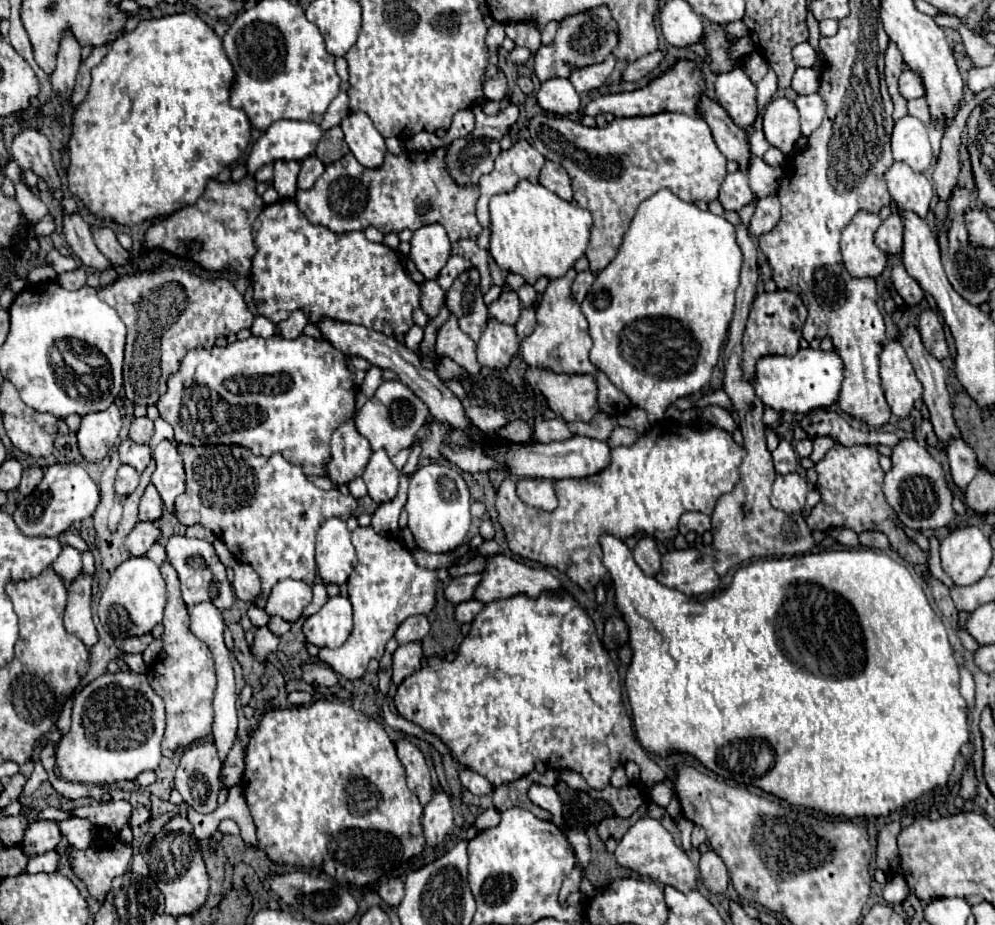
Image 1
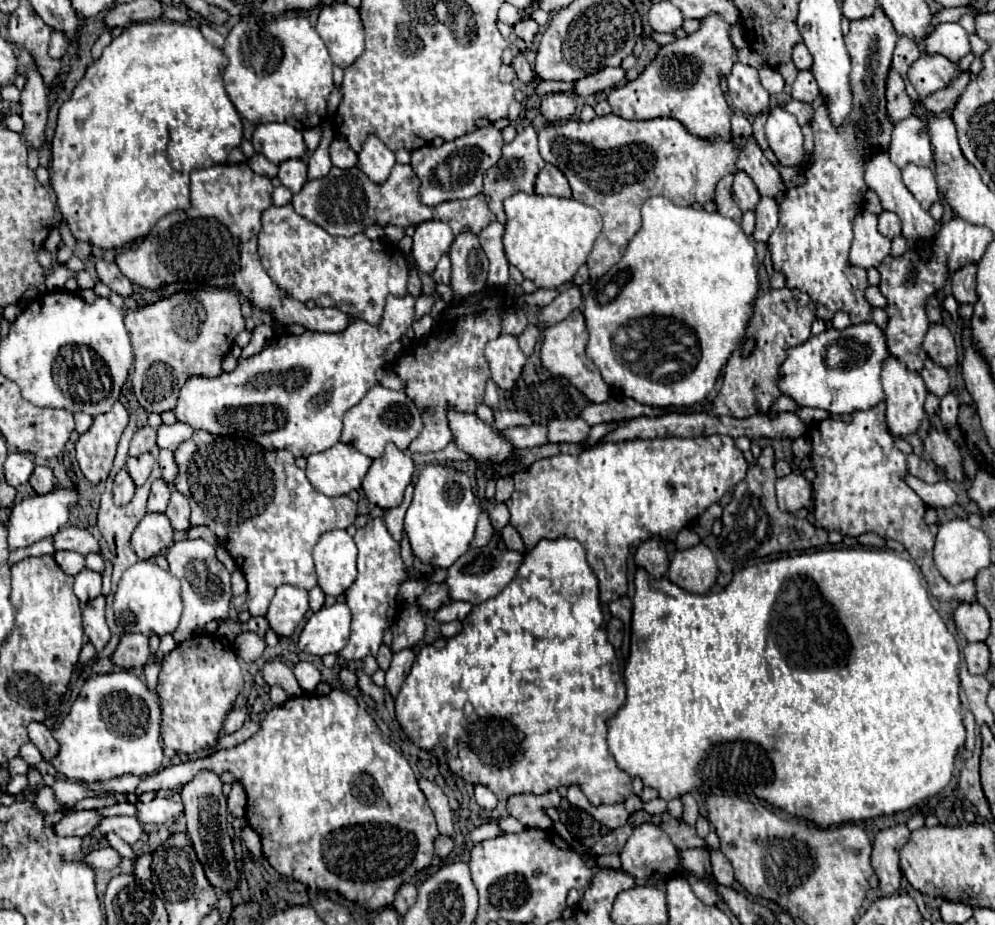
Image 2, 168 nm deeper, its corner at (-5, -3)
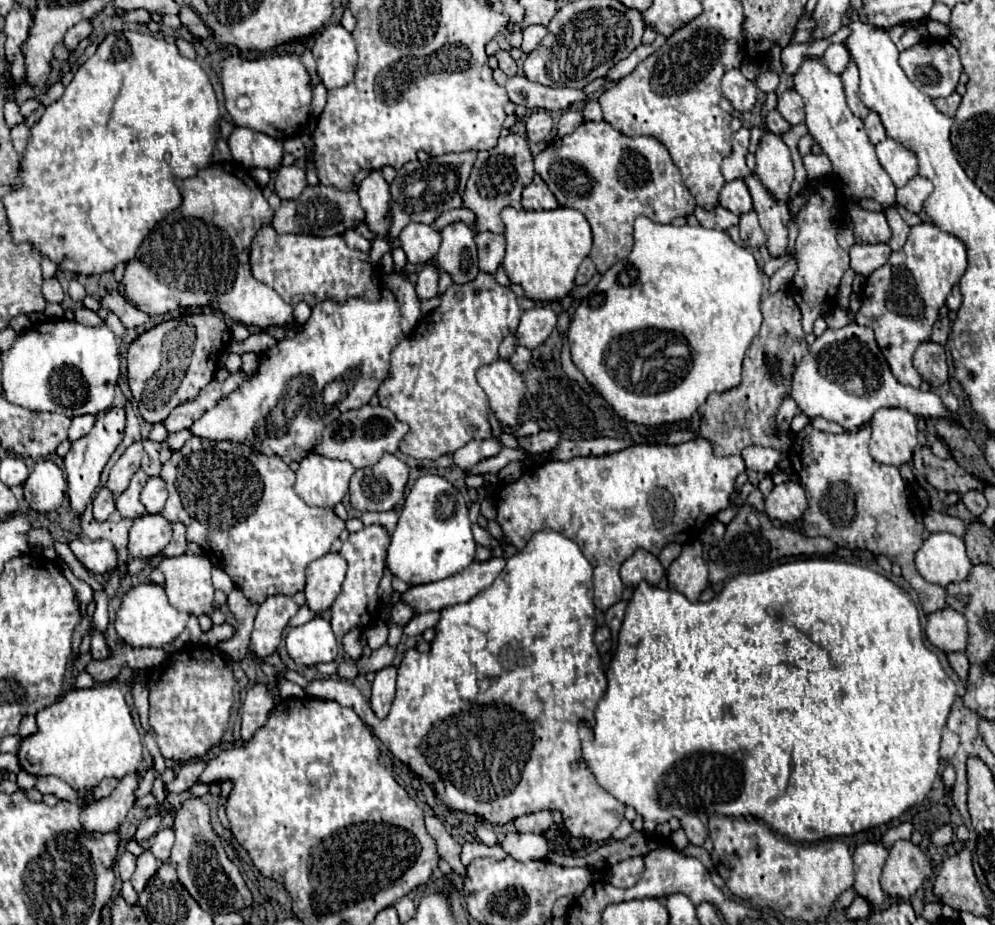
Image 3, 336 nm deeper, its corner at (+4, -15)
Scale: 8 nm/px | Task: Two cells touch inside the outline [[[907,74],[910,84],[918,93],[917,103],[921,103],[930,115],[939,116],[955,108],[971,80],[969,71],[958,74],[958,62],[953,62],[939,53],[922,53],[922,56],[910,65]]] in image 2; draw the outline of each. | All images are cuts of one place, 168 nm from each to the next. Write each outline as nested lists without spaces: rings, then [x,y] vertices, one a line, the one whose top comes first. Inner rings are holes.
[[[922,53],[907,72],[910,84],[918,93],[918,102],[938,90],[947,88],[958,74],[958,62],[939,53]]]
[[[965,71],[943,90],[938,90],[930,96],[927,96],[921,103],[921,106],[930,113],[930,115],[942,116],[945,111],[955,108],[960,96],[966,91],[971,80],[969,71]]]

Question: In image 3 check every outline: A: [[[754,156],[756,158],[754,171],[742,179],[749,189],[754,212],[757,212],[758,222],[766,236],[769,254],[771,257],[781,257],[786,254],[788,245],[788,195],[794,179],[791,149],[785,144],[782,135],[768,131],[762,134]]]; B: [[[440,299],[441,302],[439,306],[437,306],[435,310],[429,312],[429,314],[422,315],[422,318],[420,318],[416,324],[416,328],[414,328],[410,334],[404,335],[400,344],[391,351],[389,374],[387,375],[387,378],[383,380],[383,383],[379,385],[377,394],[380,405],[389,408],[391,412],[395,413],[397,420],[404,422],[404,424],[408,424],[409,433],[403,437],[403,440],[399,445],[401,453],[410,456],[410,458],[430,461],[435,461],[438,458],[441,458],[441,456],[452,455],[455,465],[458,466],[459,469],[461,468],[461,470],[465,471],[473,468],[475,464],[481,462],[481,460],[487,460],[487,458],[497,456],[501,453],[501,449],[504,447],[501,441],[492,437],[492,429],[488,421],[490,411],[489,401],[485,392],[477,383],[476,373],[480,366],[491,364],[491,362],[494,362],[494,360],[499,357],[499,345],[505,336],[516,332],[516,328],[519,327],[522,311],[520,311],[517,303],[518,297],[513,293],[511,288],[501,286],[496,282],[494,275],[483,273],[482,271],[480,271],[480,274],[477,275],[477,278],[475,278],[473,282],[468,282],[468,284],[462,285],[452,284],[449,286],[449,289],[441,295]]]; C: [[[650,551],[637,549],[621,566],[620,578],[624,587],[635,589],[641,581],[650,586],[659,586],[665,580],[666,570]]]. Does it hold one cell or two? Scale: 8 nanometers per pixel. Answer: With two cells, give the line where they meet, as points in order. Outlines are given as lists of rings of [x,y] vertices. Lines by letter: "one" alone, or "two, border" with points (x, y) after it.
A: two, border (754, 171), (758, 179), (773, 195), (787, 202)
B: two, border (491, 437), (472, 439), (451, 454)
C: one

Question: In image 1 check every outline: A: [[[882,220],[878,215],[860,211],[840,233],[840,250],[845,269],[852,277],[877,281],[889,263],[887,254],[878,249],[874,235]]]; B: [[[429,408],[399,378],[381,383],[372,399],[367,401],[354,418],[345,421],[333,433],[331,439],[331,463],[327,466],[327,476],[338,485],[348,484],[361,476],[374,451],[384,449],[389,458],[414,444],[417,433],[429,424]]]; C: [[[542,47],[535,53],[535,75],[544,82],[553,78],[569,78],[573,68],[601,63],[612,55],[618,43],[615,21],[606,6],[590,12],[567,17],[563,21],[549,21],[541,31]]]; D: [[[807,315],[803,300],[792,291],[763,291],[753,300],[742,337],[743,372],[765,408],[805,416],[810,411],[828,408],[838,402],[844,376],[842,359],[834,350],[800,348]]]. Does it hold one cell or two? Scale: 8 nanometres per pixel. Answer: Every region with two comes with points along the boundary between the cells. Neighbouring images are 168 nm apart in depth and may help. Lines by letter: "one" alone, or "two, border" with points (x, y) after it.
A: one
B: two, border (354, 418), (354, 427), (370, 443), (370, 448), (373, 451)
C: two, border (559, 22), (554, 39), (549, 44), (544, 45)
D: two, border (799, 347), (790, 356), (764, 354), (754, 364), (752, 381)

